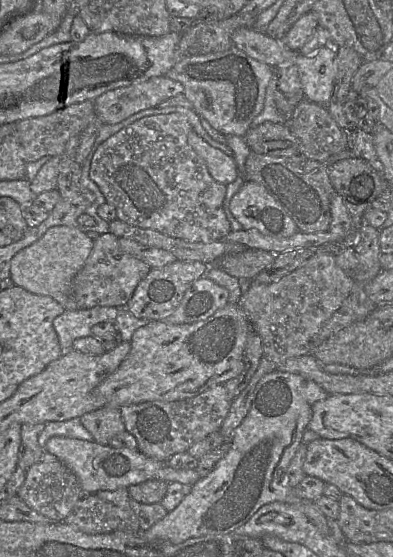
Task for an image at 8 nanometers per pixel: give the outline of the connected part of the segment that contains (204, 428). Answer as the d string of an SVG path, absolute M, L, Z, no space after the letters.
M217 384L194 397L178 401L155 400L122 406L120 413L126 431L137 440L138 450L153 459L168 461L172 455L188 451L194 443L219 431L231 404L225 386Z

